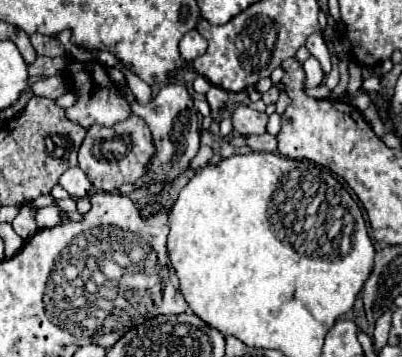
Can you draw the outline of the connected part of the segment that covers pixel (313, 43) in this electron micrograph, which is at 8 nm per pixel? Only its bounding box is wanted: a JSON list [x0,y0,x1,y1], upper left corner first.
[304,32,332,72]

